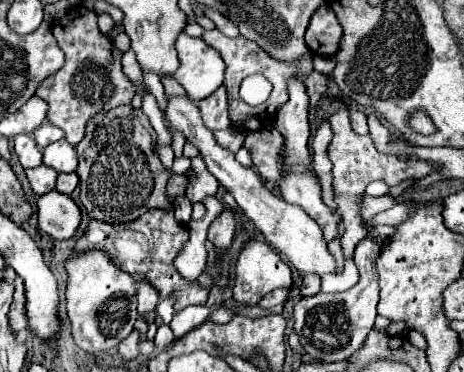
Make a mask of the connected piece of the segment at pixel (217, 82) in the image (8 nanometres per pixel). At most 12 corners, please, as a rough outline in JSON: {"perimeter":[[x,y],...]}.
{"perimeter":[[181,33],[175,79],[193,101],[223,85],[213,47]]}

